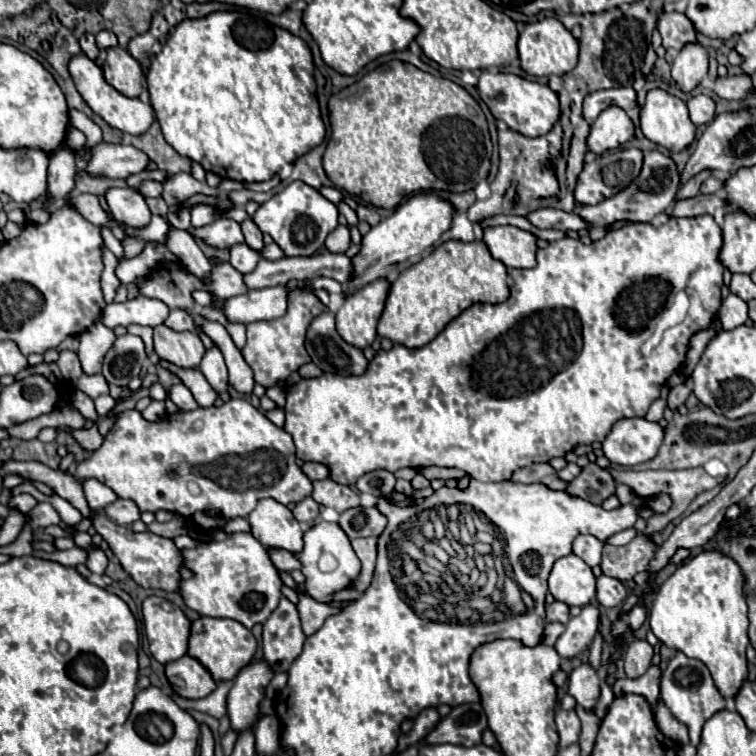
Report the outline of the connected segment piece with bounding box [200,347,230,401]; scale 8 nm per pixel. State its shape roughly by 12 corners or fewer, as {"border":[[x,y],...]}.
{"border":[[216,347],[206,351],[200,371],[222,401],[230,399],[228,371]]}

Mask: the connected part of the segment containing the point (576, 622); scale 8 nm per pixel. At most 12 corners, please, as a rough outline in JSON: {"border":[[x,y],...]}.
{"border":[[584,605],[566,623],[554,649],[576,657],[598,631],[598,607]]}

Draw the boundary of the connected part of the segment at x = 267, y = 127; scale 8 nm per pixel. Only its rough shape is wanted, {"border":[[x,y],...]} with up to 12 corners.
{"border":[[184,19],[146,85],[164,139],[260,183],[322,143],[308,45]]}

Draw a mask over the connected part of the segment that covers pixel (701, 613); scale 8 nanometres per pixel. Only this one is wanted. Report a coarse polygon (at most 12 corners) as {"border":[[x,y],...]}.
{"border":[[704,549],[648,617],[732,699],[748,677],[746,577]]}

